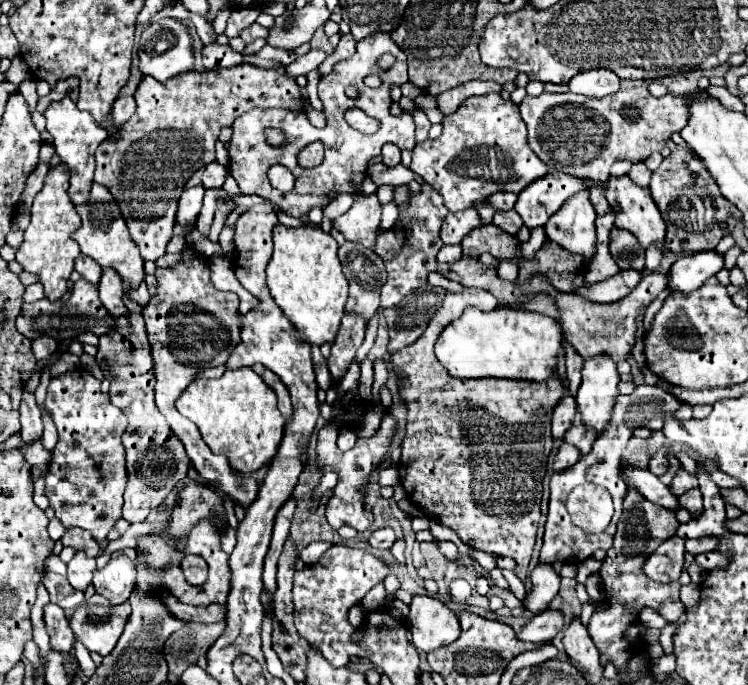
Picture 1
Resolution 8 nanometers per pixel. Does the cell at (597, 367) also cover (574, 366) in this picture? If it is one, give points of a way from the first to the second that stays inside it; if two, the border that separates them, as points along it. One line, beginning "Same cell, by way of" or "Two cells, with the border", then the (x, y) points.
Two cells, with the border (574, 396), (577, 394), (577, 391), (579, 390), (582, 381), (581, 371), (583, 370), (584, 360)

